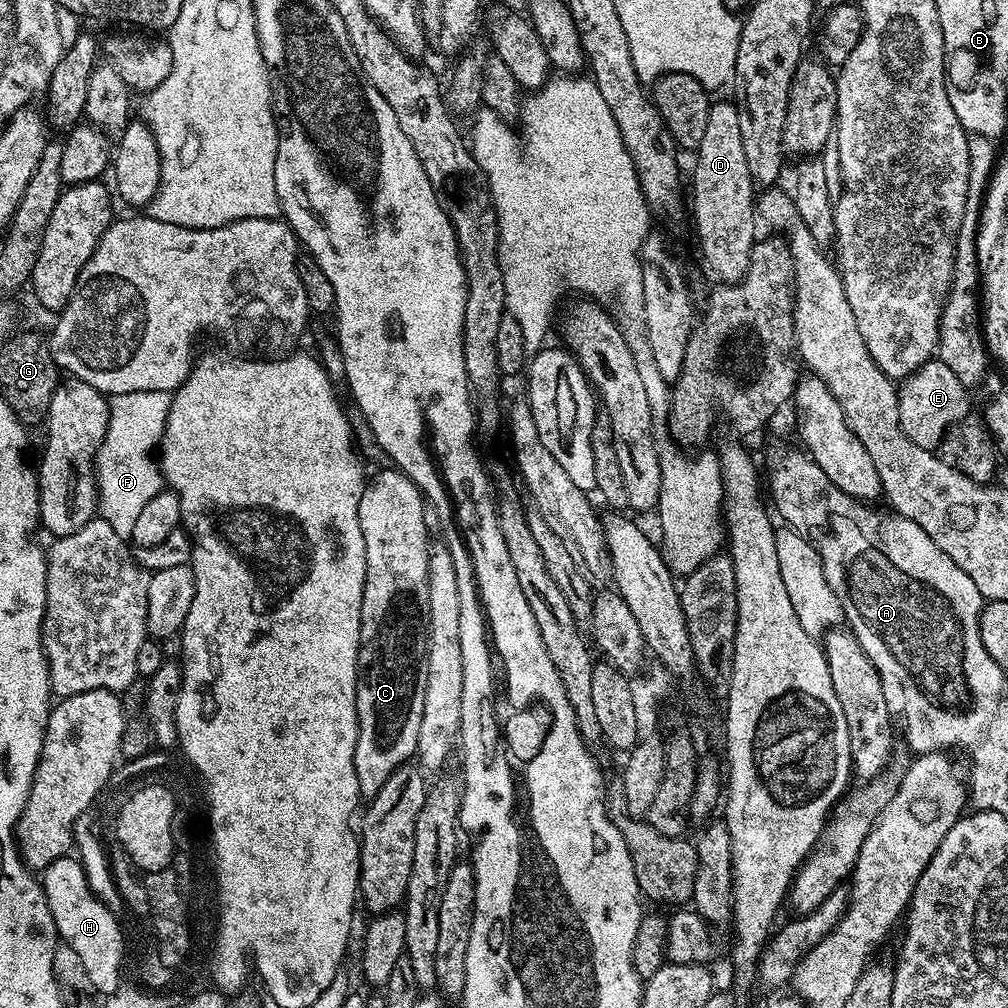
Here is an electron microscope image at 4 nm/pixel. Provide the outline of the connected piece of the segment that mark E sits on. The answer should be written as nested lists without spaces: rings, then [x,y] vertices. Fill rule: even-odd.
[[[938,358],[927,360],[917,372],[904,377],[898,388],[898,414],[904,433],[918,446],[929,450],[940,447],[940,440],[955,420],[968,411],[968,396],[958,377]]]

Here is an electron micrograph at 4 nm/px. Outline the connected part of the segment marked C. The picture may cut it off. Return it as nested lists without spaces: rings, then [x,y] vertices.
[[[399,470],[391,471],[380,472],[365,483],[362,502],[358,506],[366,546],[366,578],[360,615],[360,659],[356,670],[356,713],[360,733],[354,750],[354,770],[358,774],[358,790],[364,798],[376,796],[386,778],[415,757],[418,726],[422,726],[422,702],[426,698],[426,500],[410,477]]]

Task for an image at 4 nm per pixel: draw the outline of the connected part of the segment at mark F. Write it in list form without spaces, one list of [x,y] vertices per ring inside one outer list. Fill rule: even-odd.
[[[142,390],[118,394],[108,400],[108,429],[96,450],[94,471],[98,512],[119,536],[131,537],[141,511],[165,487],[154,453],[164,437],[164,423],[172,405],[167,392]]]

